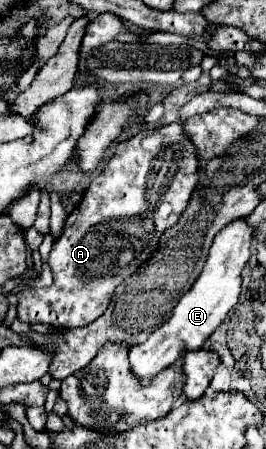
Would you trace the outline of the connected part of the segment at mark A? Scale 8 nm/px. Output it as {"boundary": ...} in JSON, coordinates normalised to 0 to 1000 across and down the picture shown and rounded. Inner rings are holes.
{"boundary":[[[677,263],[617,285],[549,290],[474,316],[451,316],[391,383],[346,401],[301,454],[248,486],[248,508],[195,548],[180,588],[203,610],[203,633],[180,641],[83,641],[68,650],[75,713],[105,722],[195,722],[226,731],[293,731],[353,717],[406,686],[436,637],[451,637],[519,601],[519,592],[549,584],[556,570],[571,570],[602,521],[669,494],[677,477],[707,459],[714,432],[744,410],[744,379],[752,365],[737,356],[737,330],[692,298],[692,267]]]}

